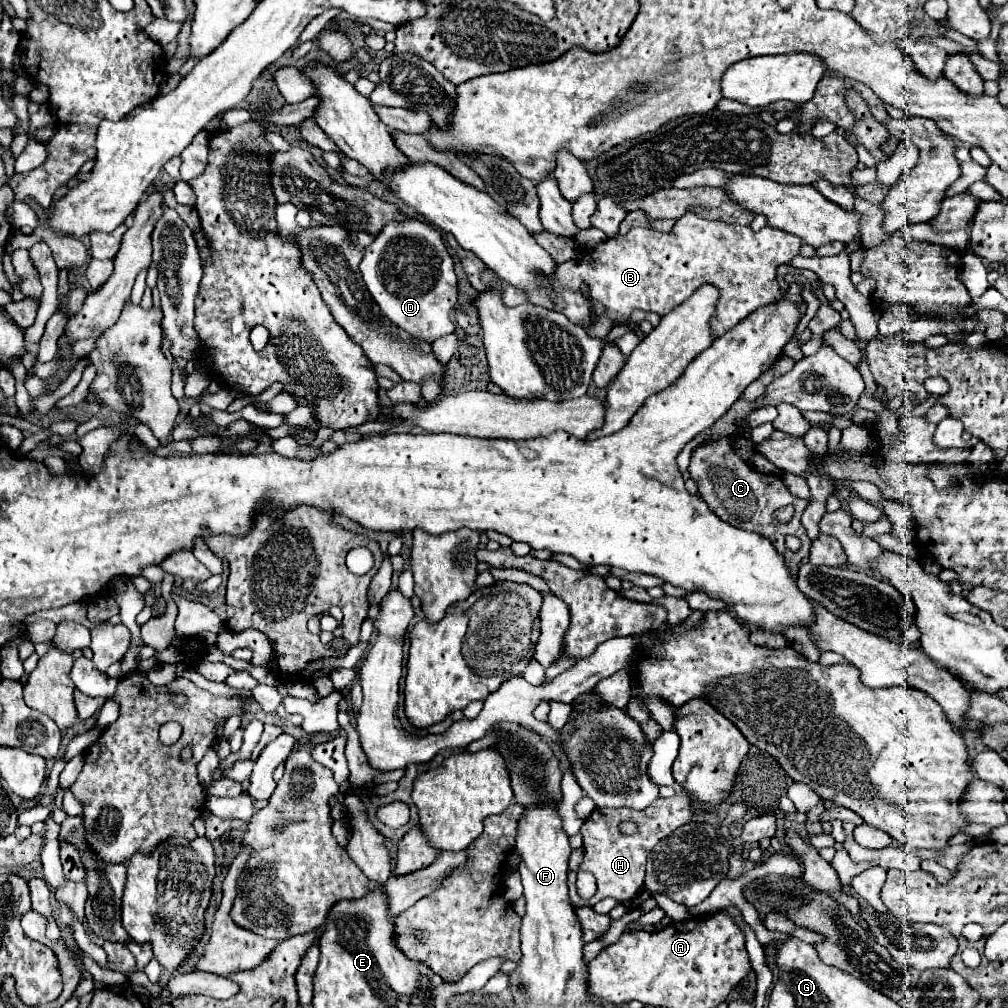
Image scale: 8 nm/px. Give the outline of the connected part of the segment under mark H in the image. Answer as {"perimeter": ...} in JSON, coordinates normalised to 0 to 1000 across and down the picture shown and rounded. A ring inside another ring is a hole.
{"perimeter":[[[676,783],[672,789],[668,791],[654,791],[648,799],[644,799],[638,805],[630,805],[630,803],[590,803],[578,816],[576,820],[576,828],[578,828],[578,856],[574,862],[584,864],[590,868],[592,872],[592,886],[586,892],[578,892],[572,886],[570,874],[572,874],[572,866],[564,864],[564,890],[566,896],[570,900],[586,900],[592,894],[600,892],[600,890],[608,890],[614,896],[620,896],[624,892],[628,892],[630,888],[634,888],[638,884],[638,870],[640,870],[640,852],[644,848],[644,844],[652,838],[652,834],[656,834],[658,830],[662,830],[666,824],[670,824],[672,820],[688,814],[689,801],[688,801],[689,793],[686,791],[686,787],[682,787],[680,783]],[[626,813],[634,818],[632,826],[626,830],[618,830],[614,826],[614,816]]]}

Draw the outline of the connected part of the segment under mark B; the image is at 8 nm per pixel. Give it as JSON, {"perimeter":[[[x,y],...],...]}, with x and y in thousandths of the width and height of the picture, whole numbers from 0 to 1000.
{"perimeter":[[[682,209],[664,231],[654,231],[644,225],[626,225],[622,233],[618,235],[612,233],[608,237],[602,237],[590,247],[574,253],[572,257],[555,261],[551,265],[551,271],[545,275],[545,285],[547,289],[564,287],[570,291],[578,291],[578,285],[582,285],[584,287],[584,291],[580,293],[582,299],[586,299],[586,303],[590,299],[596,301],[600,305],[600,311],[592,313],[586,307],[586,318],[576,324],[588,336],[602,336],[604,328],[612,320],[624,318],[630,307],[660,313],[668,307],[670,299],[680,299],[697,281],[705,281],[705,283],[711,283],[715,289],[715,295],[711,299],[711,313],[705,318],[707,328],[713,334],[715,330],[731,322],[735,316],[739,316],[751,305],[767,301],[777,293],[777,287],[773,285],[773,279],[771,279],[771,265],[777,261],[783,261],[793,251],[795,243],[797,239],[793,239],[793,235],[789,235],[787,231],[765,227],[763,223],[757,225],[755,229],[747,229],[743,223],[735,225],[735,223],[725,223],[719,219],[701,219],[689,213],[689,209]]]}

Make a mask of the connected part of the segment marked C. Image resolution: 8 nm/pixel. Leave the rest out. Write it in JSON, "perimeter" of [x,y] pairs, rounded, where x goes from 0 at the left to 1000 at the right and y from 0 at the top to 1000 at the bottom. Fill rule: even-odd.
{"perimeter":[[[723,432],[705,436],[705,438],[697,439],[695,443],[691,443],[686,451],[684,469],[686,469],[686,475],[693,483],[693,493],[705,503],[705,507],[711,513],[715,513],[719,519],[723,519],[727,523],[747,527],[747,529],[761,533],[769,541],[769,545],[773,545],[773,549],[779,551],[779,557],[781,557],[785,568],[791,570],[791,561],[803,553],[803,545],[805,545],[805,535],[801,533],[799,523],[795,521],[795,509],[801,503],[799,495],[785,491],[775,475],[771,477],[769,473],[765,473],[761,469],[753,469],[741,457],[737,457],[729,449],[729,443],[727,443]],[[779,501],[789,503],[789,509],[783,519],[777,519],[769,513],[769,507],[773,507]],[[781,531],[789,531],[795,535],[797,541],[793,547],[785,547],[779,543]]]}

